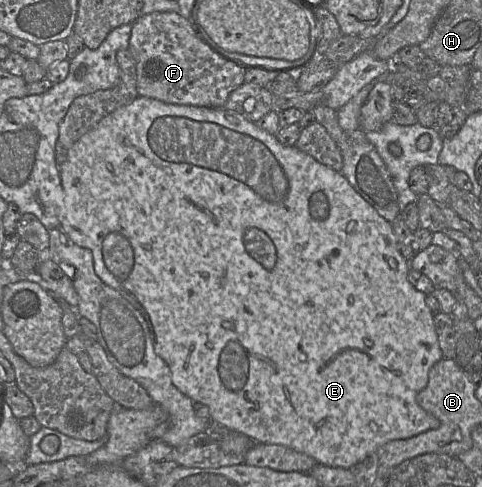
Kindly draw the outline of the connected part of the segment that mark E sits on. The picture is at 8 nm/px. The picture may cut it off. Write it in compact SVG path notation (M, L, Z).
M138 96L132 103L122 106L104 117L92 130L84 134L69 150L67 158L59 166L61 185L64 191L63 207L59 221L68 237L78 246L92 252L94 270L97 276L108 286L129 297L146 318L154 345L154 352L165 361L171 372L172 384L193 403L208 407L210 422L228 428L233 432L245 434L253 442L276 444L291 448L314 458L319 464L350 469L364 461L390 441L406 439L428 430L437 429L440 421L425 411L416 401L417 394L428 383L431 367L443 358L435 330L434 313L425 302L426 295L417 290L408 280L410 261L406 260L397 249L396 236L392 223L378 214L348 182L341 172L319 163L312 156L296 146L286 146L277 137L259 128L239 113L225 108L207 108L192 105L168 104L162 101Z

